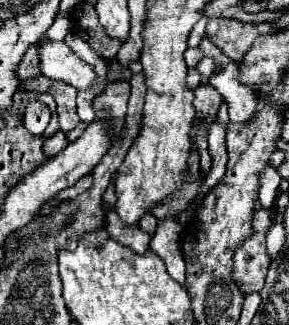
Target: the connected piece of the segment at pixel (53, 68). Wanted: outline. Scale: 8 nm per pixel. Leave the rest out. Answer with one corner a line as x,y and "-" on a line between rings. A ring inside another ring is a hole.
46,41
40,45
40,71
48,79
64,81
78,91
90,89
98,79
94,67
76,57
64,41

